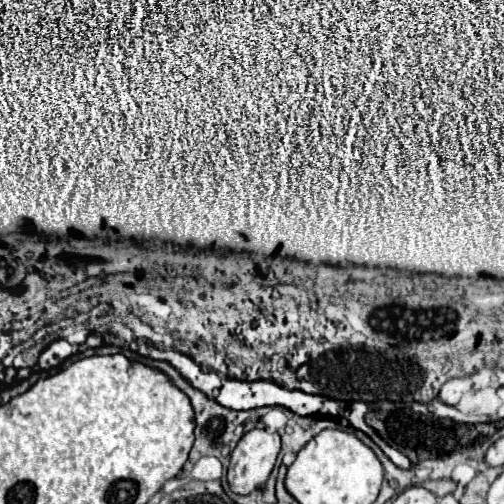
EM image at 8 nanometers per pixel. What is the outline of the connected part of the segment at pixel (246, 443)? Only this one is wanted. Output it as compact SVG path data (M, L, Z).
M252 429L242 435L230 453L228 483L234 493L248 495L262 487L272 473L280 453L280 435L266 429Z

